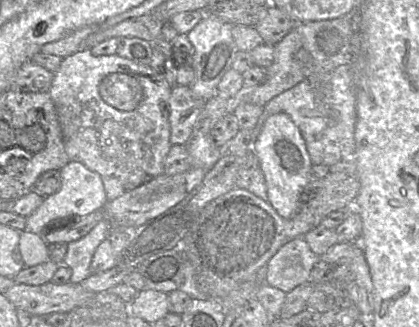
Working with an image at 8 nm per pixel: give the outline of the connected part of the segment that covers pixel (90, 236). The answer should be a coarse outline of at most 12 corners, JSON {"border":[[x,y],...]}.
{"border":[[103,219],[67,244],[63,264],[72,284],[92,274],[94,253],[111,231]]}

